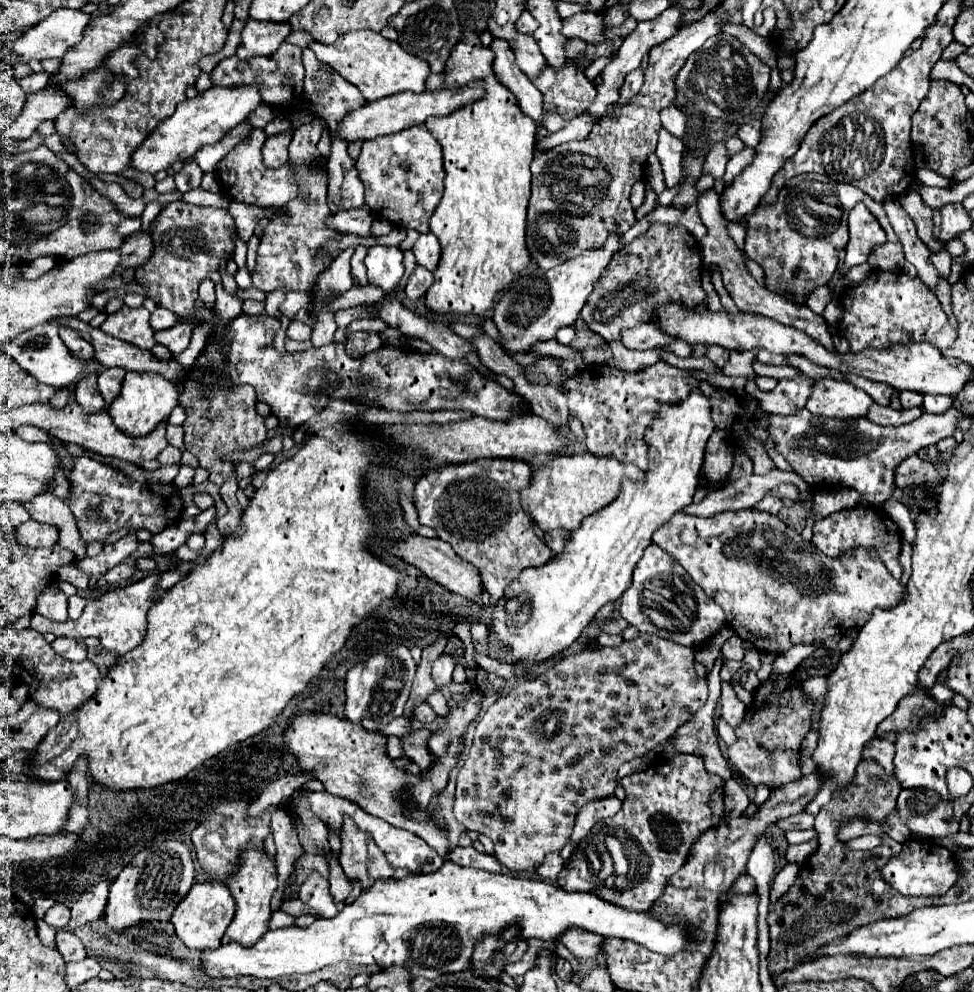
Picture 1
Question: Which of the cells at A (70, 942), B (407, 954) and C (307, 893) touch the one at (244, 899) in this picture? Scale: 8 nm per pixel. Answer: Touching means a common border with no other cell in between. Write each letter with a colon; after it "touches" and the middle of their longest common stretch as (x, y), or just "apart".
A: apart
B: touches (245, 945)
C: apart

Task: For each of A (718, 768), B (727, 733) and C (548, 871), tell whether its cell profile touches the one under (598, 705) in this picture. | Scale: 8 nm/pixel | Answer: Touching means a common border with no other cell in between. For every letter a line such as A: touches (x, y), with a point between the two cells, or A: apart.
A: touches (684, 723)
B: apart
C: touches (545, 857)

